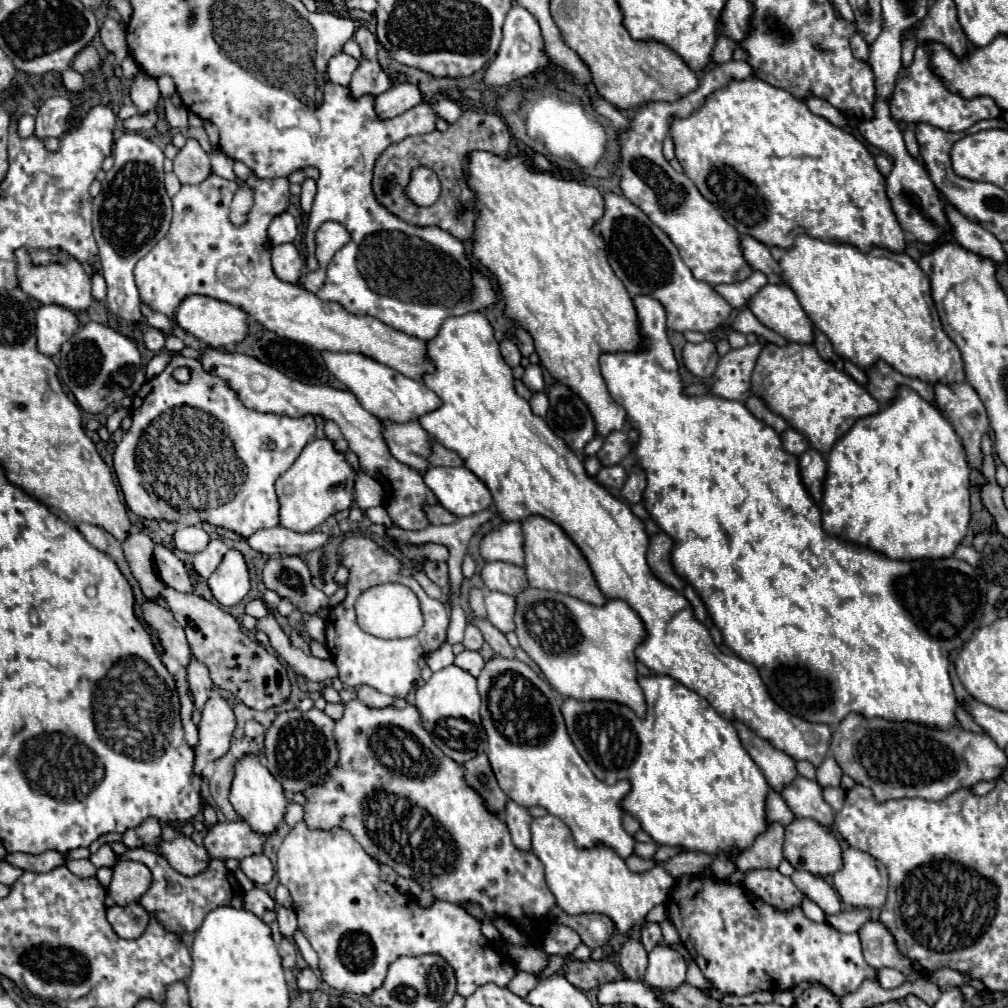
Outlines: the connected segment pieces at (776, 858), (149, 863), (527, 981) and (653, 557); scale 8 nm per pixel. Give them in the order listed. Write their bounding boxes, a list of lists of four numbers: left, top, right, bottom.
[[726,823,784,883],[116,847,242,935],[508,971,540,997],[646,533,684,591]]

